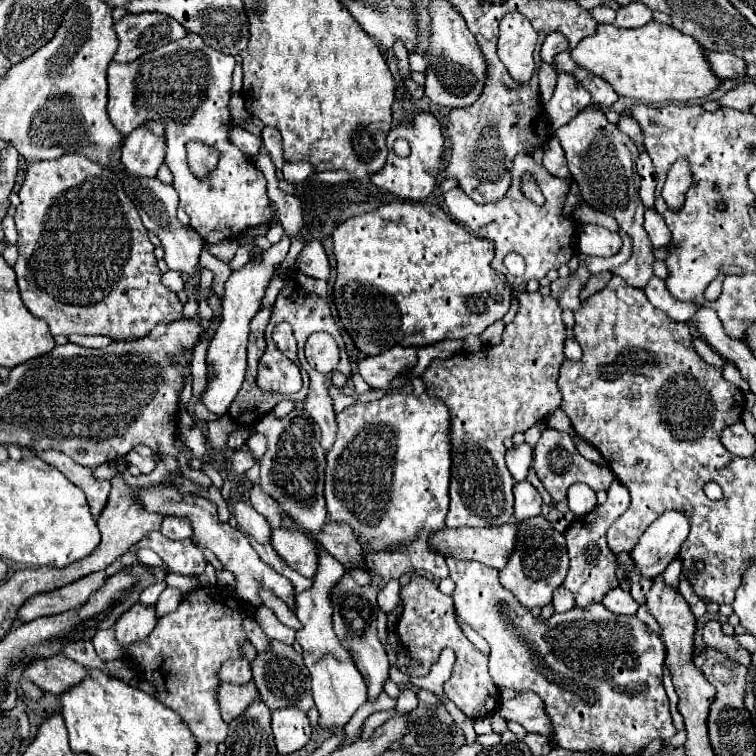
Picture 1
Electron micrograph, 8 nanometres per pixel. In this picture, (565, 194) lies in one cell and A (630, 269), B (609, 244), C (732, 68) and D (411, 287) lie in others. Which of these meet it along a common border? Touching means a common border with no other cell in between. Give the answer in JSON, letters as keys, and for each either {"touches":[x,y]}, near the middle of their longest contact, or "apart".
{"A":{"touches":[578,190]},"B":{"touches":[576,239]},"C":"apart","D":{"touches":[483,238]}}

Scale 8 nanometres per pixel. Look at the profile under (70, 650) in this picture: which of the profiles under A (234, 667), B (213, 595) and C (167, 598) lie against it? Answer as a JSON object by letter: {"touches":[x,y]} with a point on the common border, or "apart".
{"A":"apart","B":{"touches":[96,652]},"C":"apart"}

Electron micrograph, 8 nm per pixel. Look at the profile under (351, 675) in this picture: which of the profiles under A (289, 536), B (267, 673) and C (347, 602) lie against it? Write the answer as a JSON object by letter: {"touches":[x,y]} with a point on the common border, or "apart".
{"A":{"touches":[316,551]},"B":{"touches":[309,680]},"C":{"touches":[341,643]}}

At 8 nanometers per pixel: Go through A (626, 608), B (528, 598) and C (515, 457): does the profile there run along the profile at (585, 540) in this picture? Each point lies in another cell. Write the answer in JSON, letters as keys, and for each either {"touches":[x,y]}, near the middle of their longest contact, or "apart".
{"A":{"touches":[607,592]},"B":{"touches":[567,556]},"C":"apart"}

